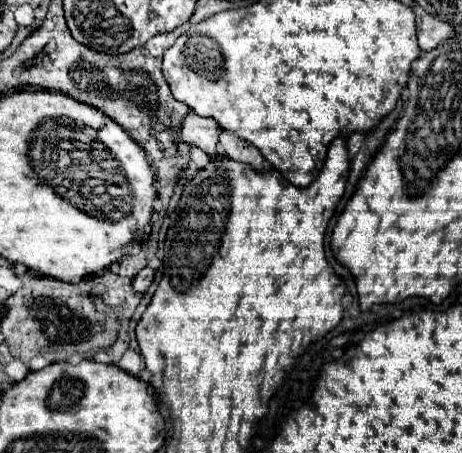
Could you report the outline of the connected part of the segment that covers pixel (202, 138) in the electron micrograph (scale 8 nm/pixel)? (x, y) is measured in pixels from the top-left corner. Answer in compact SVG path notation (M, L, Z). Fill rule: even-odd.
M190 111L184 119L180 135L184 143L200 147L206 155L216 157L218 155L218 131L220 127L214 119L198 117L194 111Z

